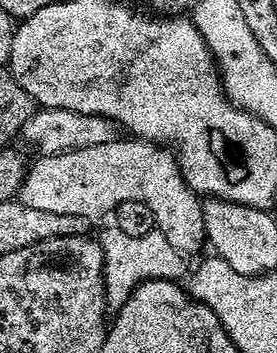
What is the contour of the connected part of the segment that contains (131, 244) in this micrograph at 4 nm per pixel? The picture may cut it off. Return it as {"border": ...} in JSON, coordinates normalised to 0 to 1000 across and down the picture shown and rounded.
{"border":[[[419,640],[386,643],[386,654],[361,666],[361,686],[383,785],[383,856],[401,873],[444,870],[477,827],[538,790],[643,796],[657,776],[675,776],[675,725],[621,705],[621,694],[606,694],[599,674],[567,649],[520,660],[520,671],[462,671],[462,660],[433,660]]]}

